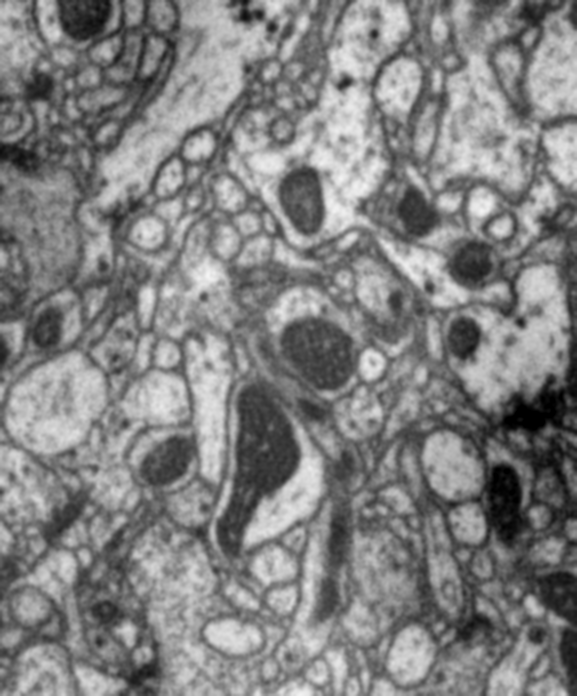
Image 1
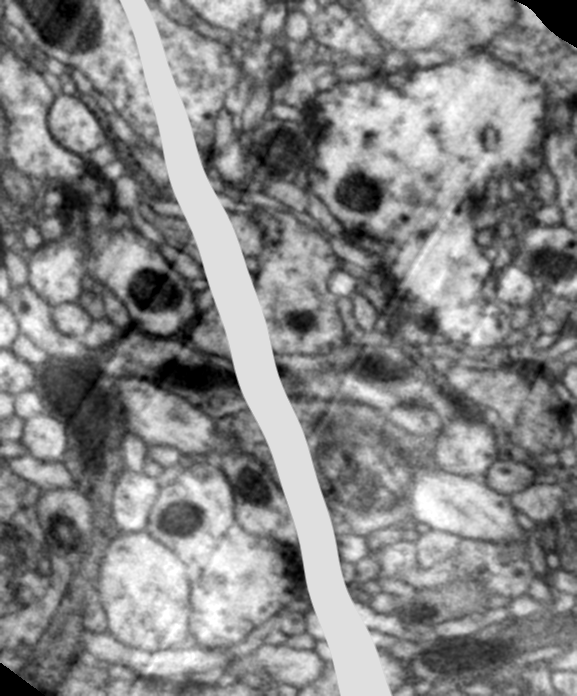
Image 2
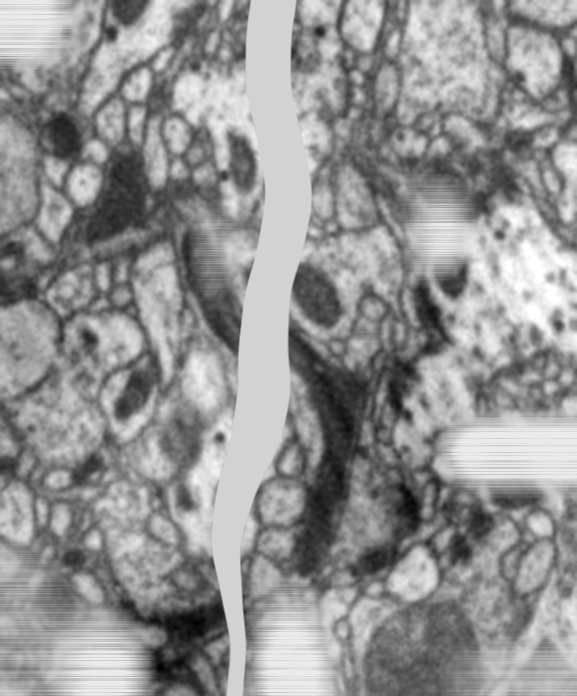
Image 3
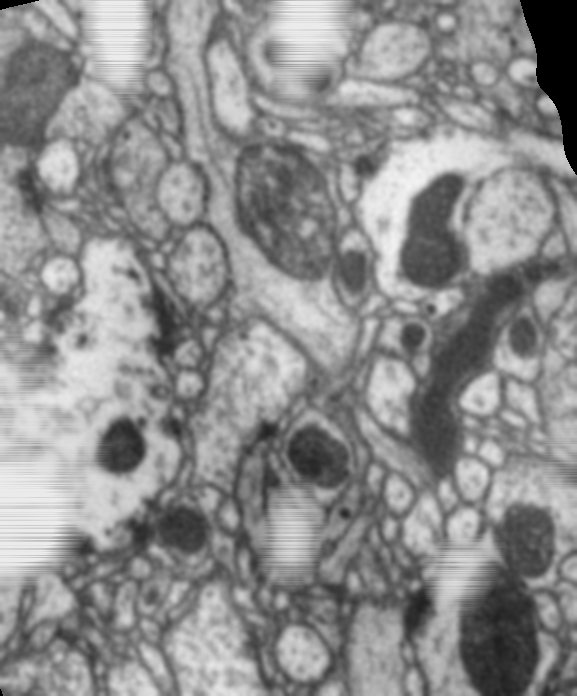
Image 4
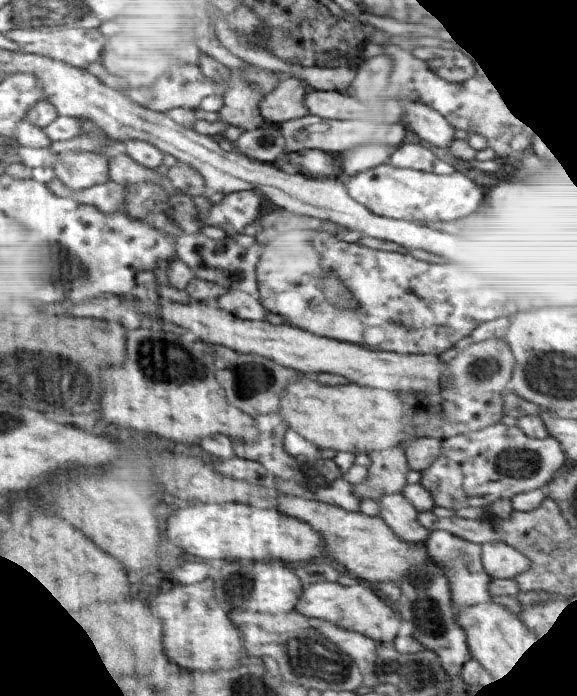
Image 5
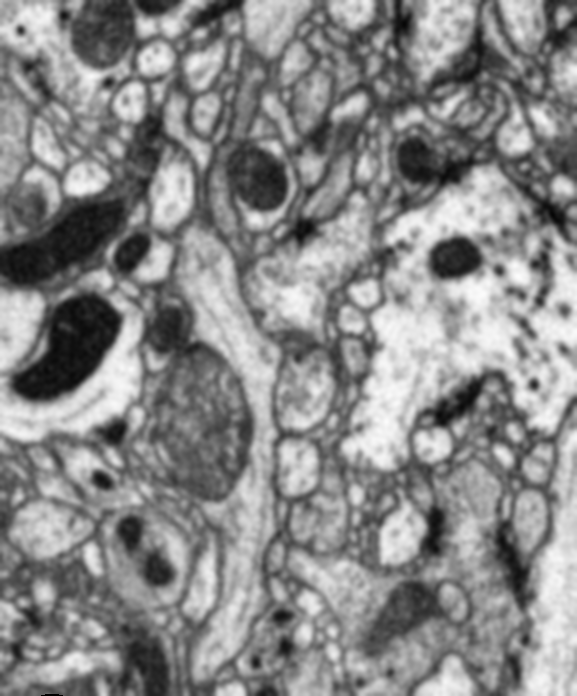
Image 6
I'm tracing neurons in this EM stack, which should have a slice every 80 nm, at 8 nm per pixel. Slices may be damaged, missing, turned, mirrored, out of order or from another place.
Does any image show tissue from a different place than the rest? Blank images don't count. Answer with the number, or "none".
5

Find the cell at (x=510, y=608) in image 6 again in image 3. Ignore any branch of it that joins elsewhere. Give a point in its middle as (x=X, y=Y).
(x=418, y=662)

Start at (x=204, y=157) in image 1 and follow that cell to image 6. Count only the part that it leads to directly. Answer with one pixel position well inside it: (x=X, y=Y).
(x=158, y=58)

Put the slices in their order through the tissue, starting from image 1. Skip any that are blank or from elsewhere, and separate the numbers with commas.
1, 3, 2, 4, 6

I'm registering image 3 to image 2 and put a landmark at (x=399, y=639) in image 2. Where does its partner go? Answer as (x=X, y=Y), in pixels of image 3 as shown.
(x=53, y=552)

